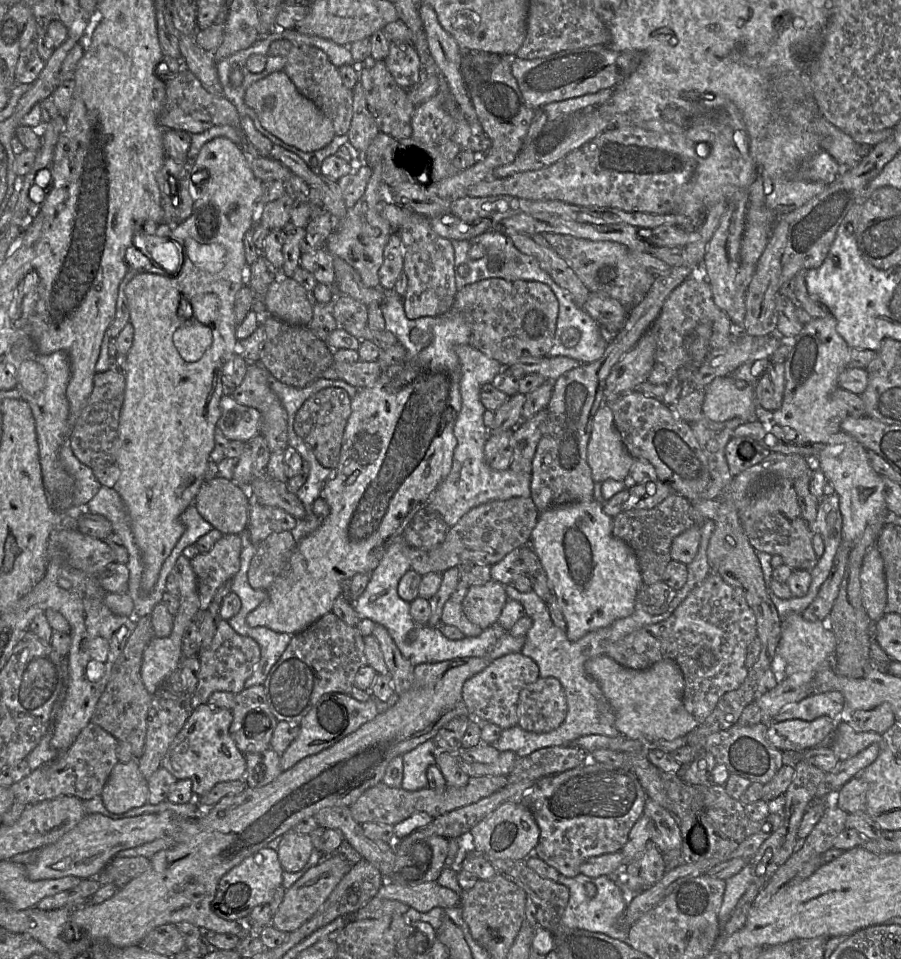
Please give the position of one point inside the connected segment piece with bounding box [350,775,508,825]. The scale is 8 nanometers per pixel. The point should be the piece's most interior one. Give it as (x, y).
(382, 804)

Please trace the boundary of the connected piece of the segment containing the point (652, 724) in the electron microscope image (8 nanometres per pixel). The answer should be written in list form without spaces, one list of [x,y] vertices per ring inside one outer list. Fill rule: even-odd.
[[[600,655],[588,659],[584,668],[599,684],[613,708],[615,727],[620,735],[650,744],[684,737],[699,725],[683,705],[684,677],[672,659],[656,662],[645,670],[634,670],[623,667],[607,655]]]

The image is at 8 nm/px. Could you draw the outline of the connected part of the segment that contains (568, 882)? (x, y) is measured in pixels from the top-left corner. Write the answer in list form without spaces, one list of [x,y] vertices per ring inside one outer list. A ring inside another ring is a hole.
[[[578,874],[574,878],[568,878],[560,875],[557,882],[566,886],[569,890],[569,900],[561,917],[561,923],[565,927],[572,930],[602,933],[611,938],[626,941],[629,928],[621,925],[621,917],[628,903],[626,903],[622,892],[611,877],[600,876],[591,878],[583,874]],[[586,883],[593,883],[595,885],[596,894],[594,897],[589,897],[586,894]]]

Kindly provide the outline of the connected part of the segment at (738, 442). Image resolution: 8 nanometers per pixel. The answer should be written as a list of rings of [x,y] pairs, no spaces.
[[[732,437],[725,447],[725,458],[732,476],[759,464],[770,453],[749,437]]]

